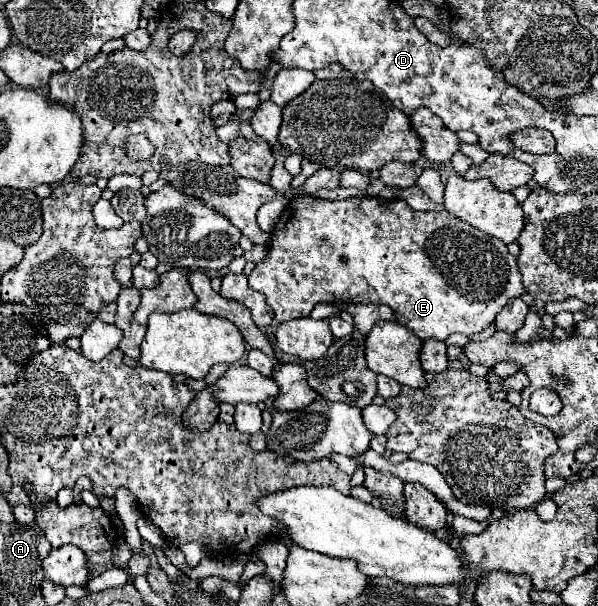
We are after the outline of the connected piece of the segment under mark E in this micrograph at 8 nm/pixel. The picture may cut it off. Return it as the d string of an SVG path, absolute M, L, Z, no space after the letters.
M359 196L347 200L295 198L271 232L271 248L263 262L249 274L249 288L267 296L267 304L275 312L277 322L289 322L309 316L317 302L339 304L387 304L393 308L399 324L411 328L417 338L445 340L453 332L477 334L487 328L497 312L525 290L517 270L517 258L507 252L507 246L463 220L443 212L415 212L401 198L381 200L379 196Z

